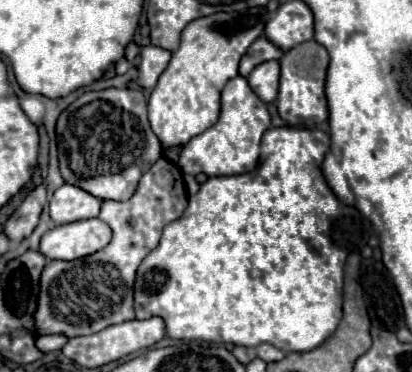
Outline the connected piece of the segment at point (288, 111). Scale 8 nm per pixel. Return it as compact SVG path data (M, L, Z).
M309 40L285 52L279 62L281 62L281 82L279 82L279 96L277 96L279 116L291 126L299 126L299 122L319 122L319 124L325 122L327 100L325 100L323 84L325 84L325 72L329 64L325 48L315 40Z

